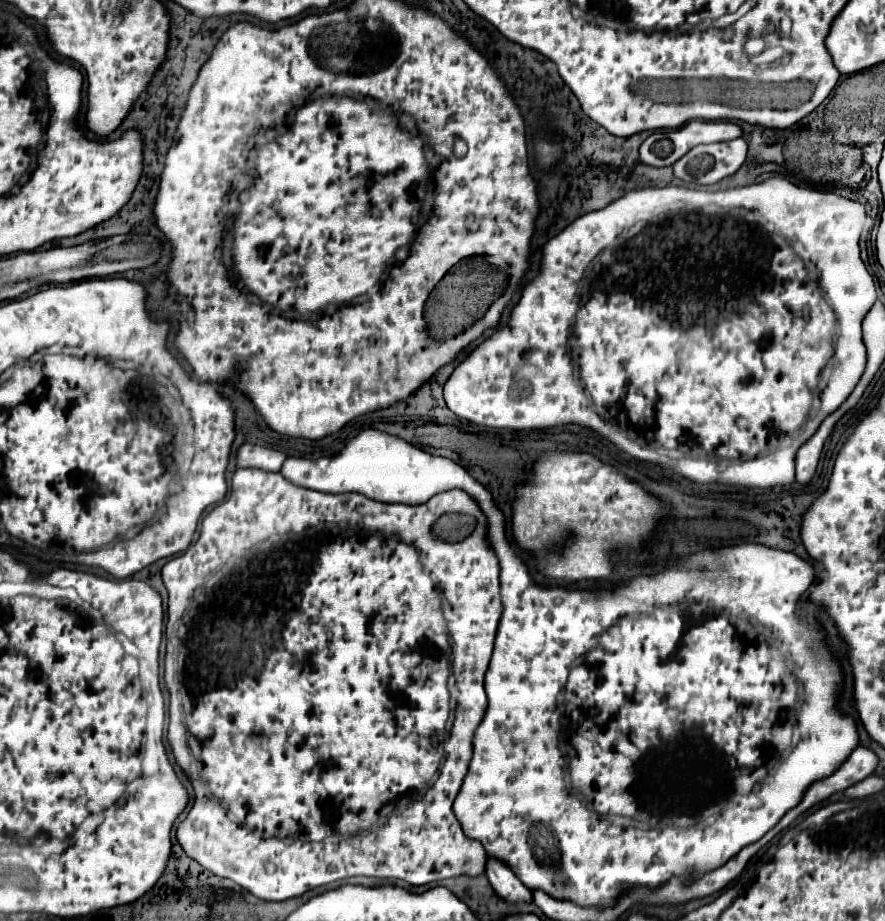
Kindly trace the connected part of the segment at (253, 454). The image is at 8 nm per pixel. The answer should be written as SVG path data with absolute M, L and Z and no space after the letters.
M243 444L237 450L237 468L259 468L265 472L279 472L283 460L285 460L283 452L255 444Z

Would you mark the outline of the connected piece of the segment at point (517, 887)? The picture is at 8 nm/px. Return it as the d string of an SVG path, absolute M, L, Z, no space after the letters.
M487 856L487 868L485 874L495 888L495 892L505 898L507 902L521 902L521 900L531 900L531 890L523 888L521 880L515 876L515 872L497 858Z

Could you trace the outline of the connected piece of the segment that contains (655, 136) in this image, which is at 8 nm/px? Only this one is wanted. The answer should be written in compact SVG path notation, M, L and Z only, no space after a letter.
M693 120L687 122L685 126L677 128L677 130L657 130L653 132L639 148L639 160L647 166L655 166L655 168L665 168L665 166L673 166L681 156L685 156L691 148L699 146L699 144L713 144L713 142L727 142L741 136L741 128L737 128L737 124L733 122L705 122L705 120Z

